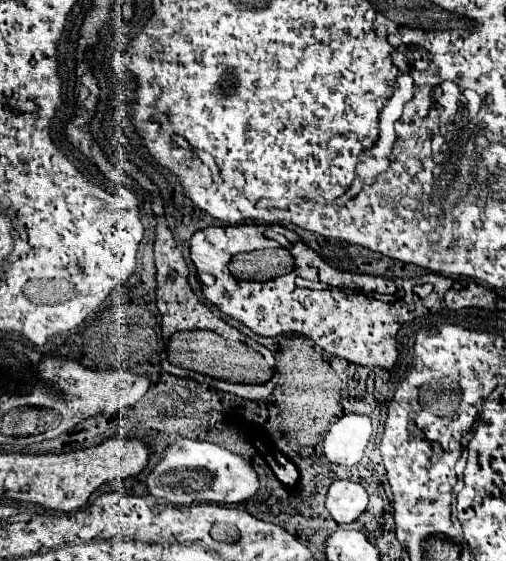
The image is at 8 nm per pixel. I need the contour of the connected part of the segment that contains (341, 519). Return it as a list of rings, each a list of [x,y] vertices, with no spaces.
[[[337,480],[329,486],[325,508],[333,516],[337,524],[349,524],[357,520],[357,516],[367,506],[367,492],[361,484],[349,480]]]

